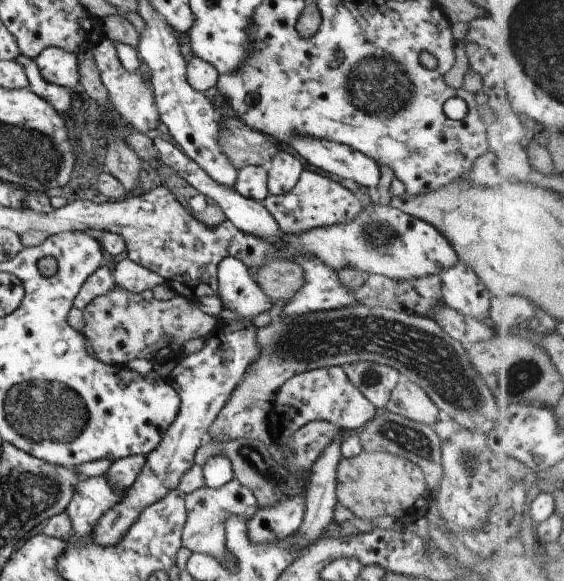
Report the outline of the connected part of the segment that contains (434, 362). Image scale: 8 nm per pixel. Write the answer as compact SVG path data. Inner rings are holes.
M349 305L338 309L317 311L303 315L276 317L267 326L256 330L256 341L260 346L258 357L247 367L241 382L219 411L208 428L207 439L225 443L239 438L259 439L267 448L273 444L269 428L269 411L281 385L304 370L342 367L357 361L371 361L390 366L400 372L401 377L417 383L441 412L446 412L461 426L472 431L488 434L501 418L502 405L479 376L470 361L467 348L449 336L429 316L409 315L396 307Z

